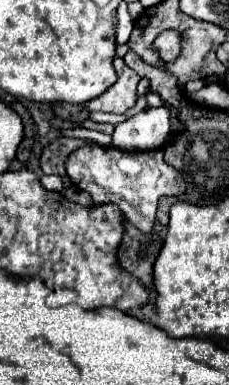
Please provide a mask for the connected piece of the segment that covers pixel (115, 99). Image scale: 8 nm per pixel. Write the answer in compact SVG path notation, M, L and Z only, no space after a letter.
M115 58L115 72L117 72L117 82L103 92L99 98L93 98L87 102L87 110L95 112L111 112L111 114L125 114L129 112L135 102L137 102L137 84L139 84L139 74L131 70L123 58Z

